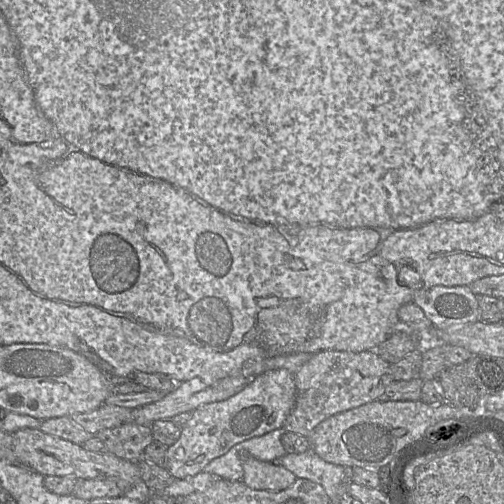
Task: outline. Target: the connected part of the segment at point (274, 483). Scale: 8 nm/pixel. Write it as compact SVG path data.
M248 451L241 452L242 482L254 490L279 492L293 485L297 477L283 466L257 460Z

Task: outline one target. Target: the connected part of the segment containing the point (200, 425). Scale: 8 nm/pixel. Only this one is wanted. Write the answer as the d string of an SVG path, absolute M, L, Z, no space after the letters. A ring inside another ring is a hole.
M285 368L266 370L232 397L197 407L182 427L179 439L168 447L165 468L175 479L202 472L212 460L226 454L236 444L283 427L295 400L294 373Z

